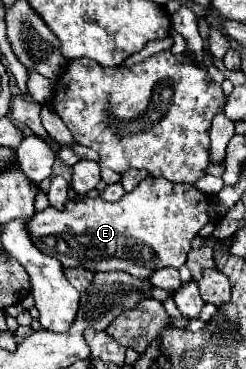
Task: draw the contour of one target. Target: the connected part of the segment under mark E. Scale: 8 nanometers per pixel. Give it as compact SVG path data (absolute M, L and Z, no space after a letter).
M145 177L131 193L125 193L119 201L107 203L101 197L81 197L79 201L67 201L65 209L59 211L55 207L47 207L37 213L31 221L31 237L33 243L47 255L61 261L65 269L83 267L89 271L129 271L133 277L151 277L157 269L175 267L179 269L187 261L187 253L191 249L191 241L197 233L213 221L217 199L209 199L203 191L199 191L191 183L171 183L165 177Z

